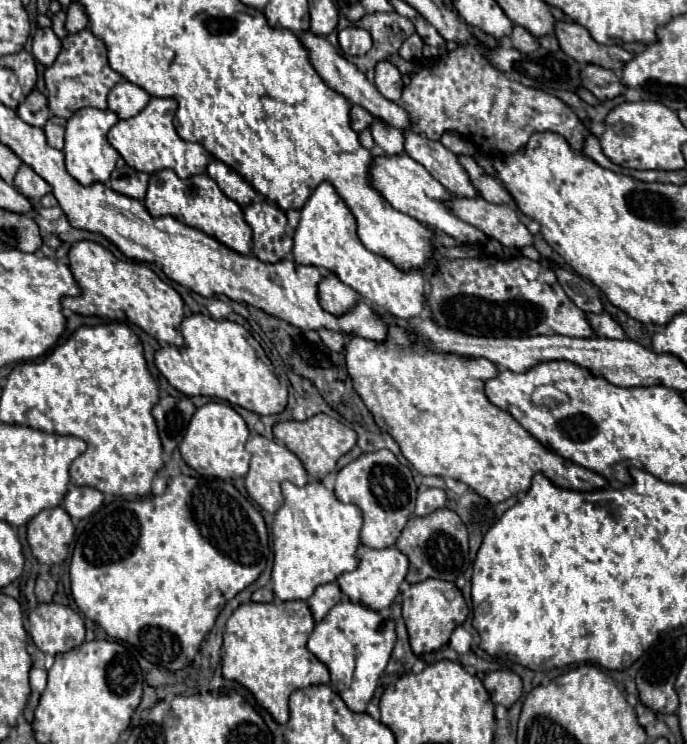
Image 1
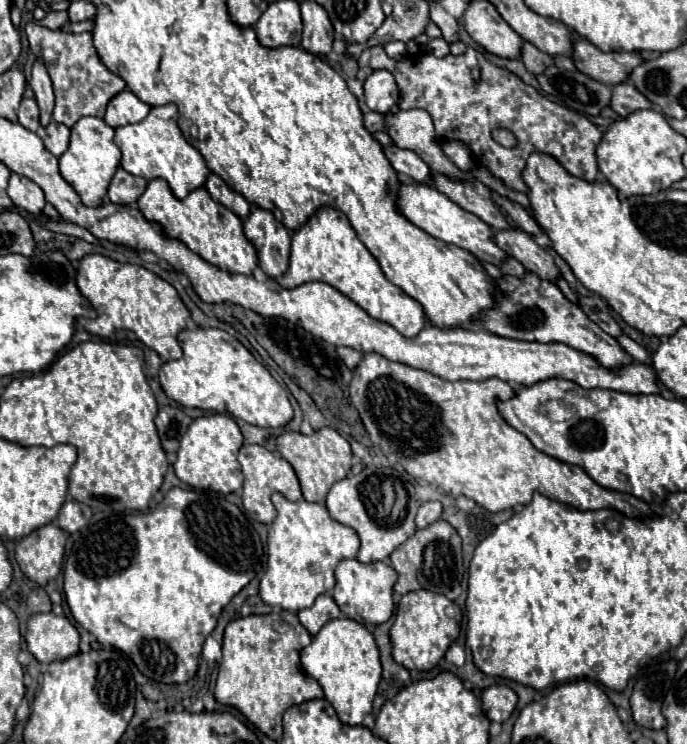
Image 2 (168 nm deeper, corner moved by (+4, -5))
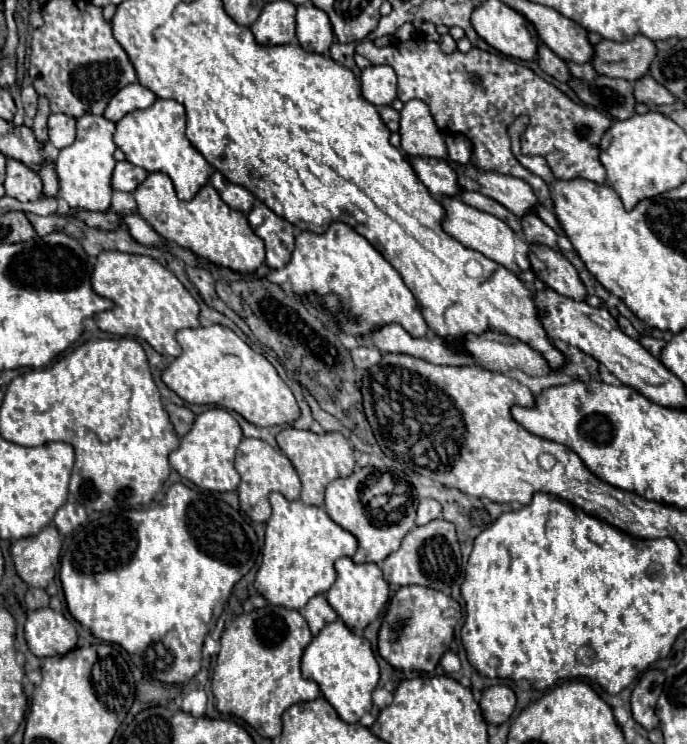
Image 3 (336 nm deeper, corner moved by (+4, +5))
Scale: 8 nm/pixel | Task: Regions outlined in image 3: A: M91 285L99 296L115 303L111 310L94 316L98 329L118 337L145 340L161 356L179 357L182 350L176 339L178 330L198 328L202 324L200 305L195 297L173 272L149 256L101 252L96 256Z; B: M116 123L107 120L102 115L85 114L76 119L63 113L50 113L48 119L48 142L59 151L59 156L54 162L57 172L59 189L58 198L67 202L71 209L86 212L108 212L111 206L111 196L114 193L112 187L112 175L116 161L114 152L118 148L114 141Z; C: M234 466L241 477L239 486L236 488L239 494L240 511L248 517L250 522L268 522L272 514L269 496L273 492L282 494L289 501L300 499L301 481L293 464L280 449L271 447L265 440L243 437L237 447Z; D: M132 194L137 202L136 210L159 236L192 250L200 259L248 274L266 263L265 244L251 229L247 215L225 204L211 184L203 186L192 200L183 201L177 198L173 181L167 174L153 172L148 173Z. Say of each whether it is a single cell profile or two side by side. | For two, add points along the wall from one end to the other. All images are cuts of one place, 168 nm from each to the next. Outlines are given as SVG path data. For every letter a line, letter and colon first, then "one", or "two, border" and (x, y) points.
A: one
B: two, border (77, 119), (75, 139), (60, 150)
C: one
D: one

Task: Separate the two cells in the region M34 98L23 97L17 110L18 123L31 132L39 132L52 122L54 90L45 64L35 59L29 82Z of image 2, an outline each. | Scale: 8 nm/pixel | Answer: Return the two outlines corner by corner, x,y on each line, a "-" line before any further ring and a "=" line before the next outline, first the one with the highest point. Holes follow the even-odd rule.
39,59
33,63
29,84
40,110
40,127
43,129
52,122
55,96
47,67
=
23,97
17,110
18,123
31,132
39,132
40,127
40,110
36,99

